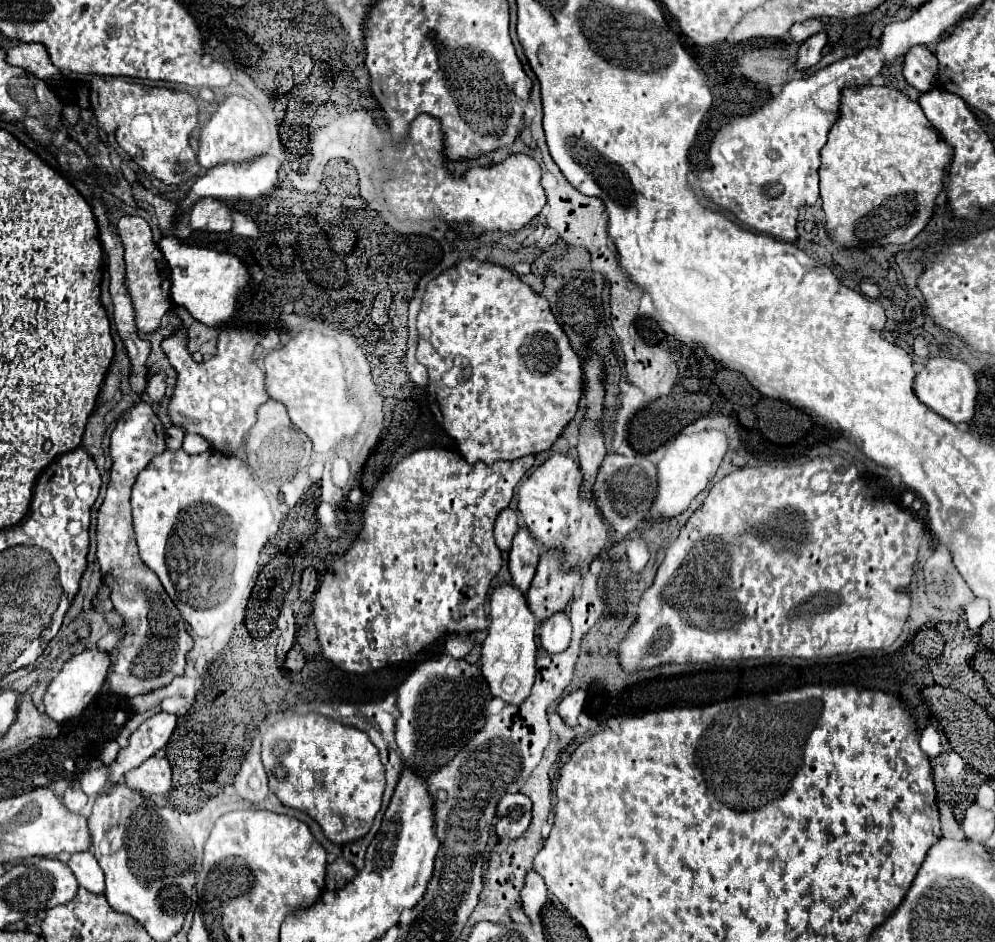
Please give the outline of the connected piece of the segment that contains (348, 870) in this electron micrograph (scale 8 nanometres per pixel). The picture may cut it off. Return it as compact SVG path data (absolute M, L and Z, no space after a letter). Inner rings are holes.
M335 859L327 865L327 875L325 875L325 885L327 889L331 891L337 891L337 889L343 889L343 885L347 885L351 879L355 877L355 869L349 861L345 859Z

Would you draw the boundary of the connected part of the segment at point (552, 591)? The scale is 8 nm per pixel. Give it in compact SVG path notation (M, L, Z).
M543 549L527 593L527 605L535 615L535 621L543 623L551 615L565 611L567 603L573 597L573 587L579 579L579 573L563 573L563 569L559 569L559 553Z

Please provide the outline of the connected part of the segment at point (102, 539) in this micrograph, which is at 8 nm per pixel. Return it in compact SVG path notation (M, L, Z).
M139 403L133 405L117 423L113 435L111 435L111 457L113 457L113 467L111 467L111 481L107 485L107 495L105 501L99 509L99 523L97 523L97 559L101 563L101 575L103 575L103 583L111 589L111 601L115 605L115 609L123 615L123 623L125 623L125 637L119 641L117 647L117 659L113 665L113 671L109 673L103 693L119 693L125 697L135 697L139 693L147 693L147 691L155 691L161 689L165 685L171 683L171 679L175 675L181 675L181 669L185 669L185 653L193 647L193 639L191 635L185 631L183 619L177 611L177 607L173 605L173 601L169 599L169 595L165 593L161 581L157 579L157 575L141 561L139 551L137 551L137 543L135 543L135 531L133 531L133 517L131 517L131 505L127 499L127 491L131 491L135 477L139 475L139 471L143 471L147 467L147 463L151 461L151 457L159 455L165 447L165 429L161 425L161 421L157 419L157 415L153 413L151 405L147 403Z

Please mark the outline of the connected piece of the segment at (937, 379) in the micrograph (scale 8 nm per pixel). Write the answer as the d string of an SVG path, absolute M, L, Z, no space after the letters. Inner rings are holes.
M933 357L927 361L925 369L917 373L913 381L913 391L919 397L923 405L927 405L931 411L939 413L947 421L961 425L969 423L975 413L975 397L977 397L977 383L975 373L969 369L967 363L959 359L947 359L947 357Z

